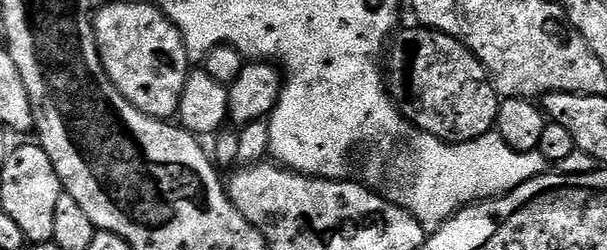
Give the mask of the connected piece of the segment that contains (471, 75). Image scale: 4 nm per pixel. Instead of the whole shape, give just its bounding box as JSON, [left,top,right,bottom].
[382,24,501,142]

